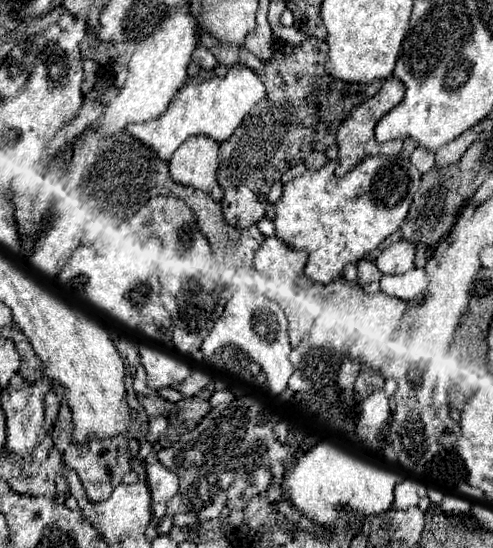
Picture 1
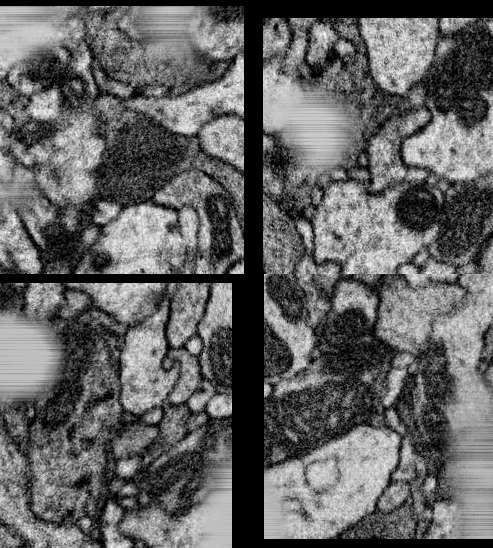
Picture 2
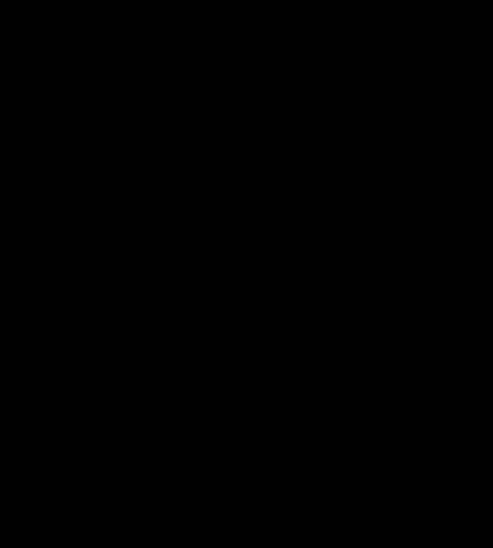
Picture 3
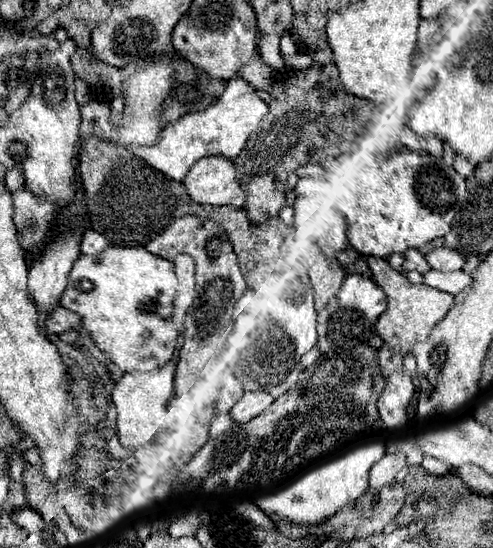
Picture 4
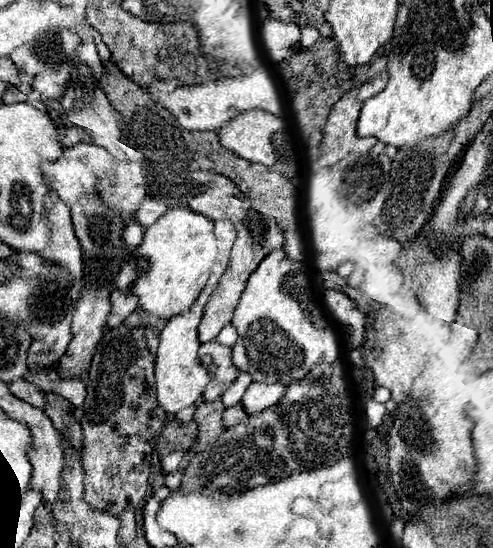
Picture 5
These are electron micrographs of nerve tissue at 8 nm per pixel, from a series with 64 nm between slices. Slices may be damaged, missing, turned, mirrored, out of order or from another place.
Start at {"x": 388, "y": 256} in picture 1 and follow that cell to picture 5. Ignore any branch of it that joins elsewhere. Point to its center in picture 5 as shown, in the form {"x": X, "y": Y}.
{"x": 379, "y": 250}

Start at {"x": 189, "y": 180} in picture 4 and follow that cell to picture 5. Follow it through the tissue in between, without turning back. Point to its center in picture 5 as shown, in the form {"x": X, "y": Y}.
{"x": 255, "y": 137}

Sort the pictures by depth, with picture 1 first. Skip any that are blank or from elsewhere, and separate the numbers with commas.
1, 4, 2, 5

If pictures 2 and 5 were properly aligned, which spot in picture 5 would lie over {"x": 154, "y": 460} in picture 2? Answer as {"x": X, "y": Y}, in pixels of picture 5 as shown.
{"x": 192, "y": 458}

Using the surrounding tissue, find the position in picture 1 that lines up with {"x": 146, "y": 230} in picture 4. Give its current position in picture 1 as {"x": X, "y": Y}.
{"x": 124, "y": 206}

